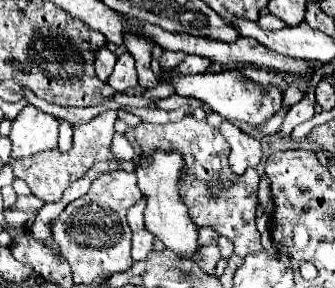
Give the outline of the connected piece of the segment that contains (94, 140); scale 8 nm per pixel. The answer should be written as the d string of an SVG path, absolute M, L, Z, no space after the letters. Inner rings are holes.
M108 109L102 115L98 115L96 119L92 119L90 123L82 123L82 125L74 125L74 147L68 153L60 153L58 149L46 151L46 153L38 153L32 155L30 159L26 159L26 183L30 185L32 193L36 197L40 197L44 203L52 203L58 201L60 195L64 193L64 189L80 179L96 161L110 161L110 143L112 143L112 135L114 135L114 121L118 119L118 111L116 109Z

